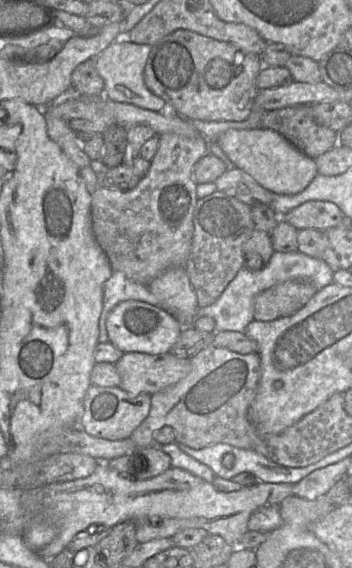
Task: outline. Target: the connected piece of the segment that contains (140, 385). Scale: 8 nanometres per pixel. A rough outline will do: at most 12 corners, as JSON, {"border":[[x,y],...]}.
{"border":[[128,352],[115,365],[133,395],[163,391],[191,370],[171,352]]}

